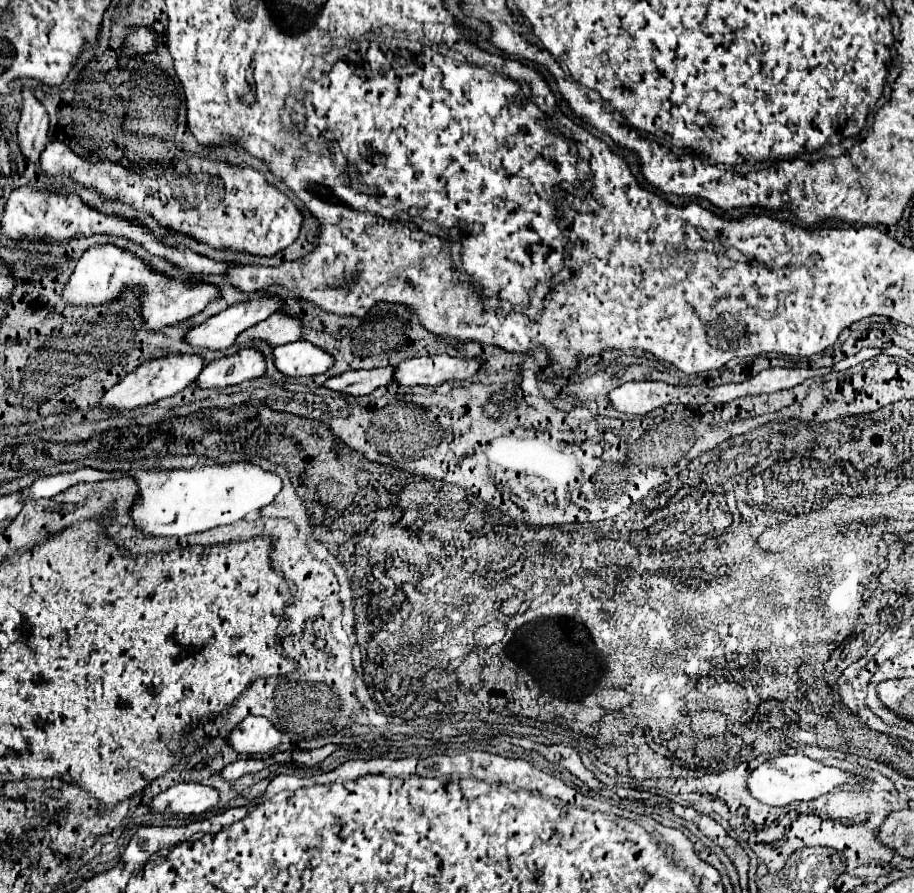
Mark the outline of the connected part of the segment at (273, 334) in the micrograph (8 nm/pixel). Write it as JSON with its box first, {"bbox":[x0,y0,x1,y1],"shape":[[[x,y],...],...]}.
{"bbox":[236,311,302,345],"shape":[[[278,311],[274,315],[270,315],[266,321],[250,327],[248,331],[244,331],[236,343],[244,343],[250,339],[260,339],[260,341],[268,341],[270,345],[286,345],[286,343],[294,343],[298,339],[302,339],[302,323],[298,323],[298,319],[294,319],[292,315],[286,315],[284,311]]]}

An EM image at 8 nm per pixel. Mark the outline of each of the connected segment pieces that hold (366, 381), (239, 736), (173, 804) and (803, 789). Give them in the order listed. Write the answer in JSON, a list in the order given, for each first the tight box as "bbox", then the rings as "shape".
[{"bbox":[324,367,394,395],"shape":[[[384,367],[370,371],[346,371],[338,377],[328,379],[324,387],[348,395],[370,395],[376,387],[390,385],[392,381],[394,381],[394,367]]]},{"bbox":[228,717,282,755],"shape":[[[246,717],[228,737],[236,753],[262,755],[282,743],[282,733],[266,717]]]},{"bbox":[150,783,220,813],"shape":[[[178,783],[156,795],[150,803],[154,811],[160,813],[204,813],[218,803],[220,795],[214,787],[200,783]]]},{"bbox":[748,755,874,807],"shape":[[[782,755],[782,757],[774,757],[766,763],[762,763],[750,777],[748,777],[748,789],[750,793],[766,803],[766,805],[772,805],[772,807],[780,807],[780,805],[790,805],[790,803],[796,803],[796,801],[812,801],[812,799],[818,799],[820,795],[826,795],[826,793],[832,793],[836,787],[842,787],[842,785],[852,785],[852,787],[872,787],[874,781],[866,779],[866,777],[860,777],[856,773],[850,773],[850,771],[844,771],[844,769],[838,769],[838,767],[828,767],[828,765],[822,765],[820,761],[812,761],[810,757],[806,755]]]}]

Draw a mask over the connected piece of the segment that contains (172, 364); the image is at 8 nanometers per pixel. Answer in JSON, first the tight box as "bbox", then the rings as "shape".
{"bbox":[100,353,204,409],"shape":[[[174,353],[174,355],[168,355],[168,357],[144,361],[132,373],[128,373],[118,385],[114,385],[112,389],[108,389],[104,393],[100,405],[104,409],[108,409],[108,407],[134,409],[134,407],[148,405],[148,403],[154,403],[154,401],[164,399],[164,397],[172,397],[178,391],[182,391],[184,387],[188,387],[190,383],[194,383],[194,379],[202,373],[202,367],[204,367],[204,357],[202,355]]]}

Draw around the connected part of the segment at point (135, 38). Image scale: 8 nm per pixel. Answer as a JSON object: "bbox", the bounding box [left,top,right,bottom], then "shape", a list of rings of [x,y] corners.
{"bbox":[120,27,158,67],"shape":[[[138,27],[132,35],[126,37],[126,47],[124,47],[120,65],[122,65],[122,67],[126,65],[128,55],[134,55],[134,53],[140,53],[140,55],[152,53],[152,51],[156,49],[156,45],[158,45],[158,37],[156,37],[156,33],[152,31],[152,27]]]}

